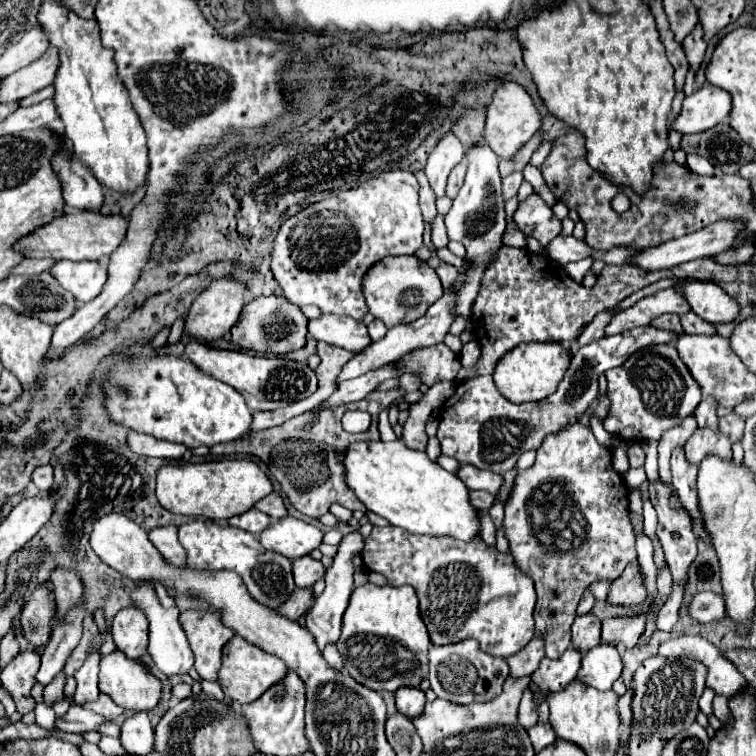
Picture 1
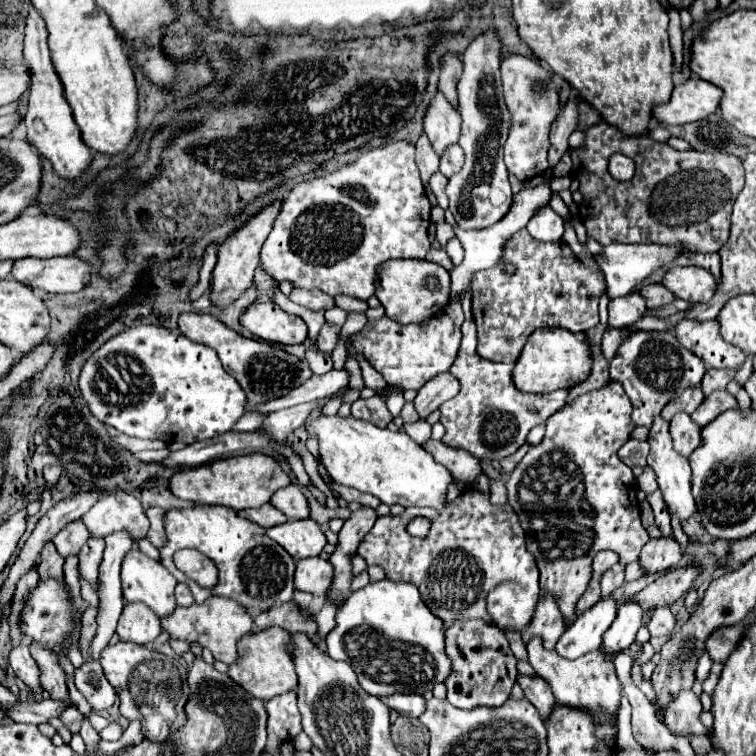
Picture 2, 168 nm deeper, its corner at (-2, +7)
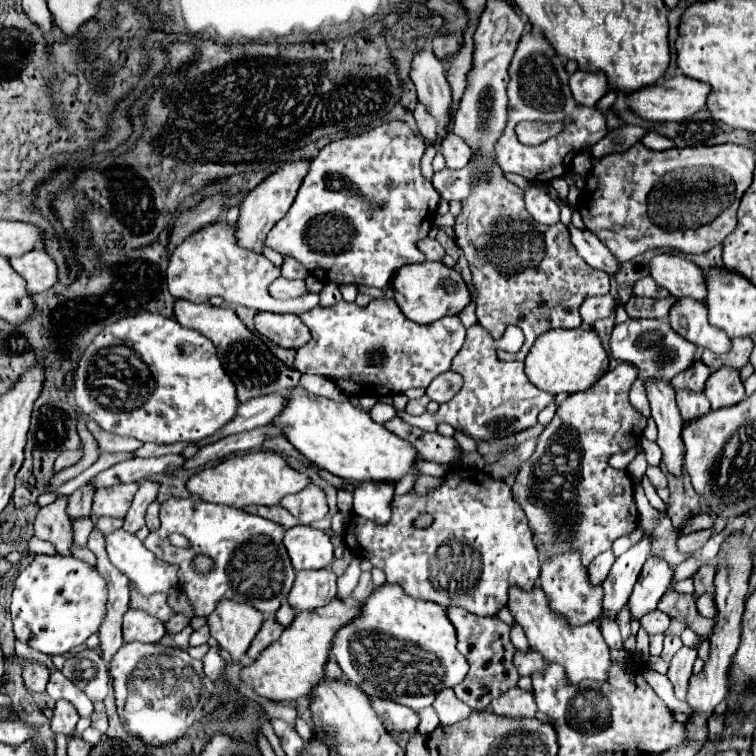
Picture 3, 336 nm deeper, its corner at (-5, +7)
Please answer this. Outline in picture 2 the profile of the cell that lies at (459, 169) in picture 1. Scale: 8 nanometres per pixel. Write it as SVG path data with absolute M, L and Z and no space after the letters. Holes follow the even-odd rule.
M458 144L448 146L440 158L440 172L444 176L452 176L452 172L458 172L458 168L462 168L462 160L464 160L462 148L458 148Z

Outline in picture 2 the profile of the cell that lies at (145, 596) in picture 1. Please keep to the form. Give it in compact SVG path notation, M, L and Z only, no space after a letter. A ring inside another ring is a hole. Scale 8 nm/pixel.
M132 548L124 556L120 580L126 602L142 602L160 618L174 610L176 578L158 560L144 556L138 548Z

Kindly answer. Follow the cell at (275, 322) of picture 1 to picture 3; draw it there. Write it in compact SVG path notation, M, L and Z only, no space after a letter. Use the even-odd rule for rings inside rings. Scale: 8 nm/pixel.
M257 312L255 330L283 348L301 348L311 340L309 328L295 314Z

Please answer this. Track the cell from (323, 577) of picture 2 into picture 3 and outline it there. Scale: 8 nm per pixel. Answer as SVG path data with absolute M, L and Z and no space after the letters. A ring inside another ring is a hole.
M331 570L297 572L287 602L297 610L315 610L329 604L337 596L337 576Z

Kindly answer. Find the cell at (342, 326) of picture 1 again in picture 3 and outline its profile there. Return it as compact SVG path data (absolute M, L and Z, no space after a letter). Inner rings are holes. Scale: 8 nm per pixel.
M279 276L279 280L275 280L269 286L271 296L279 298L279 300L289 300L289 298L299 298L299 296L307 296L307 286L305 280L285 280L283 276Z

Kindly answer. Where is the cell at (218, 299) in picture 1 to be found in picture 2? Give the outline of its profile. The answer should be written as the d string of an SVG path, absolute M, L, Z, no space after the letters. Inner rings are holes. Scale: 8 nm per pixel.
M274 200L272 204L264 206L256 216L252 216L248 222L244 222L244 226L240 226L236 232L226 236L226 240L220 244L218 264L212 272L212 302L216 306L232 304L244 290L248 290L252 286L254 270L260 264L260 248L274 226L274 220L280 212L280 206L282 206L280 200Z

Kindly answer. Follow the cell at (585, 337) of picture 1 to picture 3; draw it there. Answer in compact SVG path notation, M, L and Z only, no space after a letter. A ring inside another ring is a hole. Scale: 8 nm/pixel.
M569 226L571 242L577 248L579 256L593 268L607 272L609 276L615 276L621 270L621 262L605 248L605 244L589 230L577 230L575 226Z

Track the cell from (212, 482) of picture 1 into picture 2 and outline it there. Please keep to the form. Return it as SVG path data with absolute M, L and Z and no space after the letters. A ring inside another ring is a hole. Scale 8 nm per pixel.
M246 454L246 456L230 456L220 458L210 464L198 466L198 468L186 468L176 472L170 478L170 490L182 498L190 500L194 504L218 504L232 510L244 510L244 508L258 508L266 502L270 502L272 494L280 488L290 486L290 476L280 468L280 464L266 454Z

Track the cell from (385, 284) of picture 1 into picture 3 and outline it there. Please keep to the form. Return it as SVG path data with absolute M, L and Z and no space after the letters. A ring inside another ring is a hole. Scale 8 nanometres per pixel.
M421 262L421 264L409 264L393 276L393 300L405 314L405 318L417 322L417 324L431 324L443 316L459 314L471 300L469 290L461 278L461 274L453 268L447 268L443 262Z

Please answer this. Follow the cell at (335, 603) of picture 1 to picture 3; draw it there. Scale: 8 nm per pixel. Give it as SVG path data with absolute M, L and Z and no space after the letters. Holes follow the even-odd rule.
M383 482L357 484L353 512L361 518L385 524L391 516L391 500L393 500L393 484Z

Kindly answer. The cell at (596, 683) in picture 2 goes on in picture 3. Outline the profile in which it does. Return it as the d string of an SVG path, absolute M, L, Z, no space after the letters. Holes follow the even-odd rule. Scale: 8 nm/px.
M539 586L533 588L531 592L511 588L507 608L511 610L517 624L525 630L529 646L535 652L541 652L541 656L545 656L547 662L555 662L555 664L561 664L565 668L565 678L569 680L569 684L577 686L579 682L583 682L587 678L599 680L599 682L609 680L611 650L605 644L601 630L595 622L589 622L589 624L583 624L577 628L569 628L561 616L557 616L555 612L549 610L547 598Z

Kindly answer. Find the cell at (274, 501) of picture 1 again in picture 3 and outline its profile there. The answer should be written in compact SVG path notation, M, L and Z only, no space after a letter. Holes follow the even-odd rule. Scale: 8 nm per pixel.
M309 484L297 494L285 496L281 500L281 506L285 506L295 518L299 518L301 524L311 524L315 520L321 520L329 510L325 494L315 484Z

